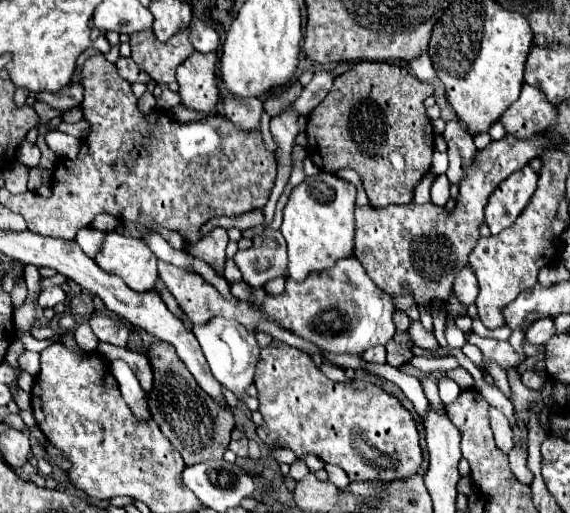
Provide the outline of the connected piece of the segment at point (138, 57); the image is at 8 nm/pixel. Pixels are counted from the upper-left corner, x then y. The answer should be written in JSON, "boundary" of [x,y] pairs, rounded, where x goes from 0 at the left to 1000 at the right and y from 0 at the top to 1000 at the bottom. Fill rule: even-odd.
{"boundary":[[[333,49],[323,53],[323,60],[312,60],[302,68],[295,80],[277,80],[267,57],[235,64],[228,72],[228,92],[232,92],[232,115],[235,123],[253,135],[274,162],[291,166],[305,158],[309,131],[323,123],[337,103],[340,92],[333,84]]]}

